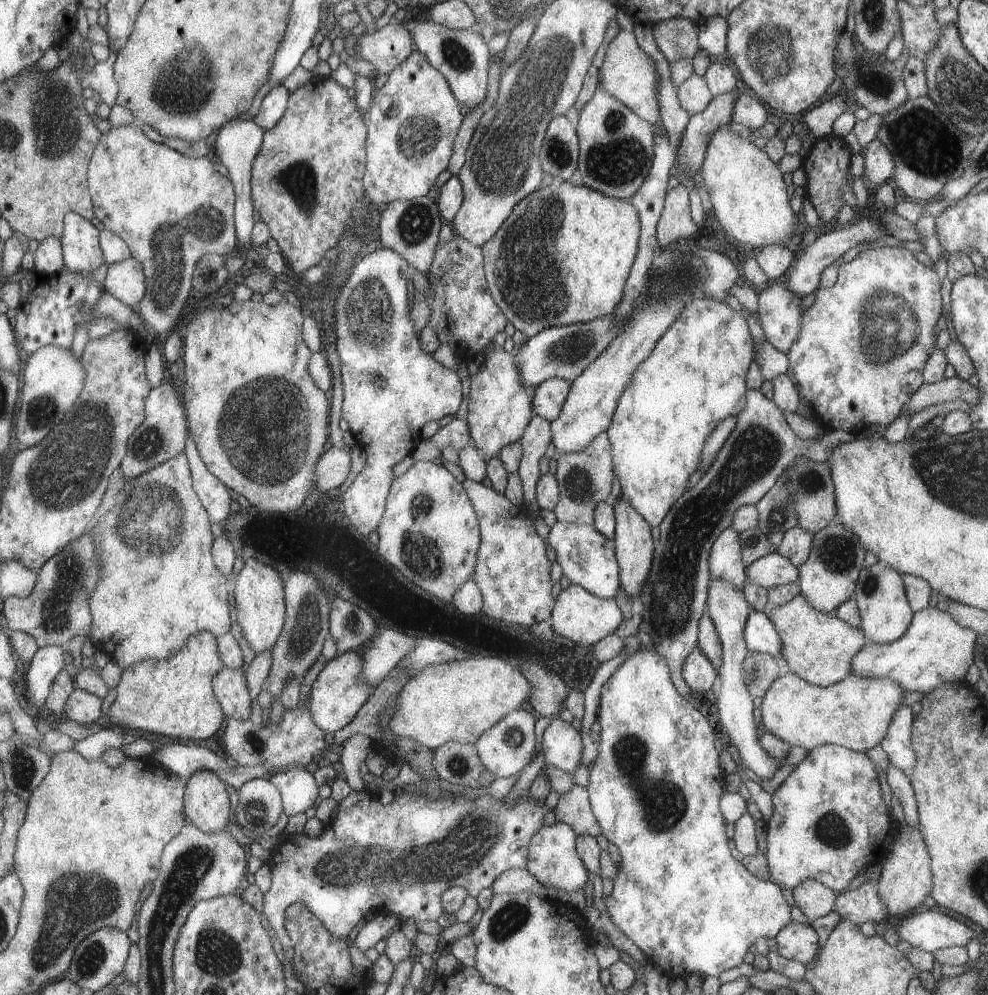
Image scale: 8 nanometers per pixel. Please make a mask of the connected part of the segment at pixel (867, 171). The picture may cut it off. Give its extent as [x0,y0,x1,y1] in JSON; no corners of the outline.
[861,137,894,185]

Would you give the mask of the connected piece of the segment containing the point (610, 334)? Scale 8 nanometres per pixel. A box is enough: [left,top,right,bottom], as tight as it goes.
[514,310,632,388]

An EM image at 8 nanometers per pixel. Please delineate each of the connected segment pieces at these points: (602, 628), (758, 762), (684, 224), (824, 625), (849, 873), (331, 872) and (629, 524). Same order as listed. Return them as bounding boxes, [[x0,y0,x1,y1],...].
[[550,583,622,645],[707,579,779,778],[656,183,697,248],[766,594,870,687],[765,745,895,893],[263,789,550,964],[612,499,653,597]]

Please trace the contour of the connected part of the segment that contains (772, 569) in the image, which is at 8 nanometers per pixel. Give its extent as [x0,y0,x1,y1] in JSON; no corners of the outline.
[744,552,799,590]

